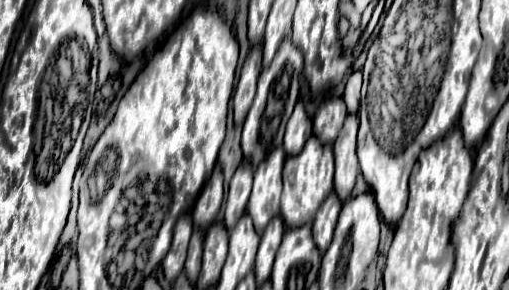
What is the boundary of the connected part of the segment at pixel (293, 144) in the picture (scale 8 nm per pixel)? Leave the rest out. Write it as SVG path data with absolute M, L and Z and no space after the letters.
M299 100L293 114L291 114L291 120L287 124L287 132L285 132L285 152L287 156L297 156L301 154L305 142L309 140L309 136L313 134L313 124L311 124L311 118L305 114L305 108L303 108L303 102Z

